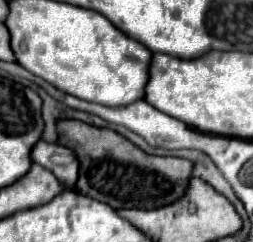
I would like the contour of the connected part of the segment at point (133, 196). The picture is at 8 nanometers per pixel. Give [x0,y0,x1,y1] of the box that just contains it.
[56,119,192,209]

